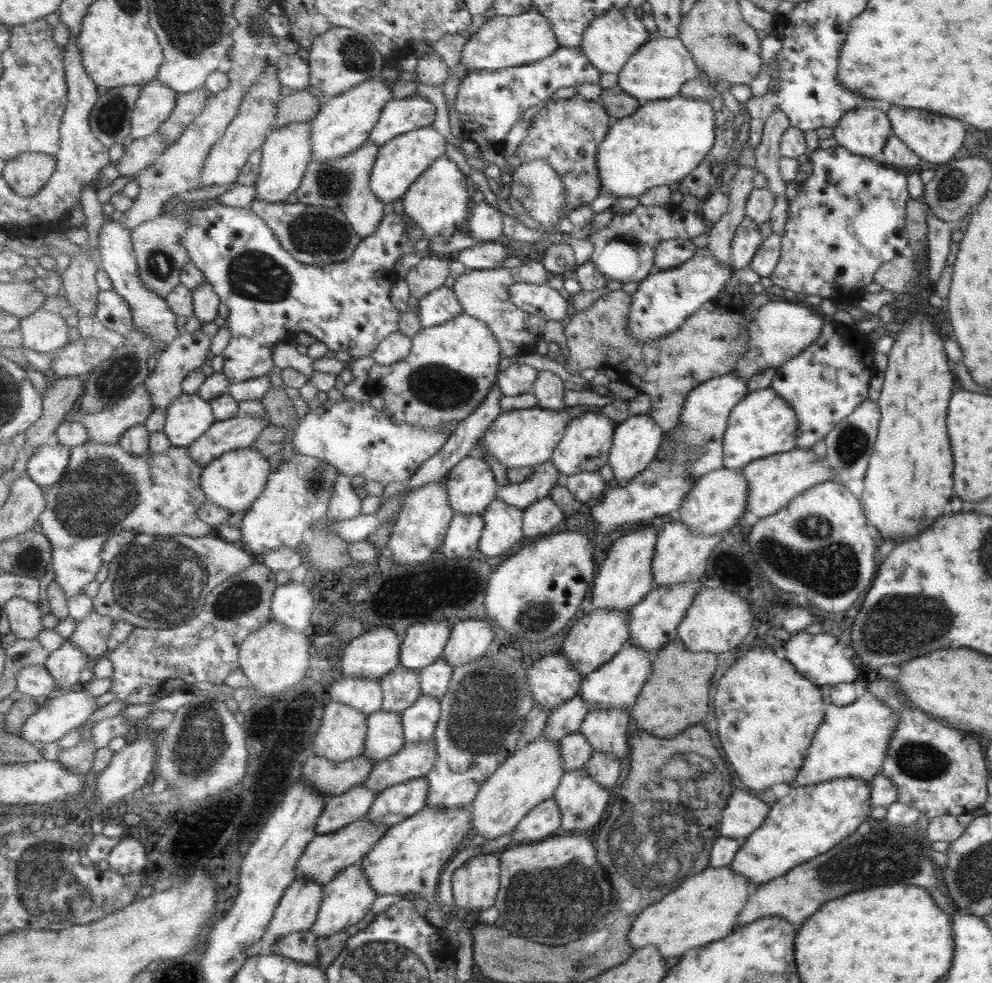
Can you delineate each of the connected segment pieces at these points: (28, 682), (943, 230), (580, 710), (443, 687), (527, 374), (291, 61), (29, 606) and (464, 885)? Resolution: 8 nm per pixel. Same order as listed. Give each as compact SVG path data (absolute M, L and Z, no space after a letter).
M32 665L25 668L18 677L18 687L31 698L46 700L60 694L56 677L52 676L47 665Z
M933 212L926 213L928 225L928 278L936 283L946 266L946 257L950 254L951 227Z
M582 695L567 700L562 706L553 710L544 735L552 740L561 741L564 737L577 733L590 711L588 701Z
M446 657L419 671L424 695L441 698L449 692L455 668Z
M514 363L499 373L498 383L506 396L521 396L535 393L535 384L540 371L530 364Z
M279 54L275 57L279 68L279 77L282 84L294 90L309 89L312 80L312 69L309 60L298 54Z
M14 596L6 603L4 609L11 623L11 630L18 639L36 640L45 629L44 612L38 604L30 602L26 598Z
M500 854L476 855L453 876L453 891L457 908L479 914L497 907L502 888L502 857Z

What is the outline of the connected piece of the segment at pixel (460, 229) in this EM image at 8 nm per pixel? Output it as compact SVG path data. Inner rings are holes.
M441 156L428 170L412 185L403 200L405 212L418 224L430 242L430 252L444 257L444 254L454 254L460 250L474 248L485 241L471 235L469 220L470 200L474 188L470 178L458 168L458 164Z

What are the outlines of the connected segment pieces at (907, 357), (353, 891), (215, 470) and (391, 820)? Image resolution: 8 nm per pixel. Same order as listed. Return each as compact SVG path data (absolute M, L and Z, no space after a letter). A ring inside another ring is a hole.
M922 310L908 313L907 320L909 321L903 323L902 330L894 336L892 348L887 354L888 366L884 372L884 385L877 401L880 410L877 439L863 478L864 504L872 524L882 534L883 542L899 536L903 537L903 540L918 536L918 533L938 518L938 514L942 514L942 508L952 496L954 460L946 432L946 414L950 394L956 386L953 368L944 352L944 341L932 325L932 318L928 313Z
M362 864L352 865L348 870L344 870L335 880L332 880L332 883L325 886L324 892L324 903L319 920L312 930L319 937L334 936L346 931L349 926L358 924L368 916L368 912L372 911L372 906L379 897L374 886L370 884L370 878L366 876Z
M255 446L250 448L239 448L222 458L214 460L202 472L203 487L209 496L218 506L227 511L244 512L250 511L255 502L267 490L268 483L272 477L272 464L270 460Z
M425 777L391 786L379 793L367 818L390 828L428 807L431 782Z

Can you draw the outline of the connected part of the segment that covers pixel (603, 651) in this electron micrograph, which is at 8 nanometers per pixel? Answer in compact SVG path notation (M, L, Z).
M595 608L582 617L570 630L560 651L566 655L585 678L600 670L629 644L632 638L631 611L613 608Z

